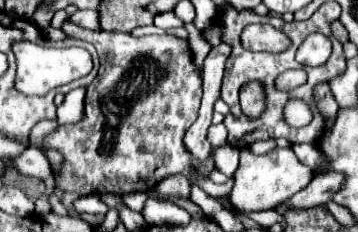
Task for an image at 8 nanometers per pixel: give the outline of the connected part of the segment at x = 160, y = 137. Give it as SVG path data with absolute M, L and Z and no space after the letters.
M64 21L62 31L68 37L88 41L96 47L100 55L100 71L86 89L82 119L70 125L58 125L50 135L44 137L44 149L56 149L64 157L62 169L54 175L56 189L72 191L78 195L90 195L90 193L126 195L132 191L152 189L164 177L176 175L176 173L184 173L188 181L194 183L190 175L190 165L196 165L198 171L208 177L208 173L214 169L212 159L198 163L184 149L184 143L182 143L186 129L196 121L200 97L202 97L200 95L202 79L192 63L188 43L168 33L132 37L124 33L82 29L70 21Z

